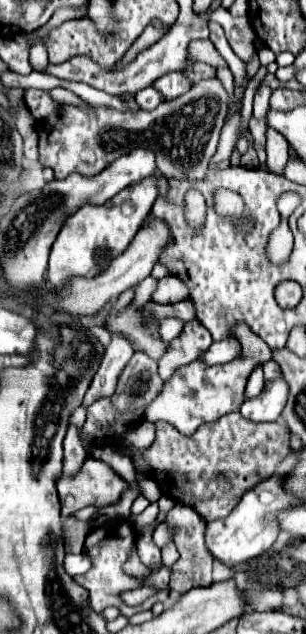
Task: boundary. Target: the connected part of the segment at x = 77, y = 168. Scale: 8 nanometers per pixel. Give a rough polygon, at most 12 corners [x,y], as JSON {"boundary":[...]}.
{"boundary":[[218,77],[152,111],[62,105],[36,125],[56,179],[130,149],[164,177],[206,175],[228,91]]}

